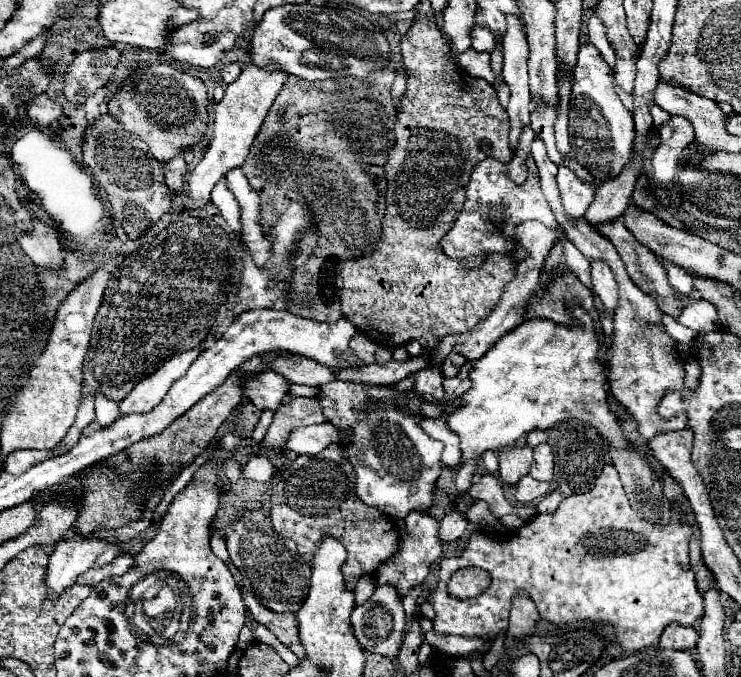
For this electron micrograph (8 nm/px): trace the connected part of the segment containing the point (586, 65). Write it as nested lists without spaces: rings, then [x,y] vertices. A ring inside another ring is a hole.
[[[582,45],[574,67],[570,95],[570,147],[576,161],[594,177],[596,183],[614,179],[628,167],[634,155],[634,121],[632,113],[622,105],[614,87],[614,71],[596,47]]]

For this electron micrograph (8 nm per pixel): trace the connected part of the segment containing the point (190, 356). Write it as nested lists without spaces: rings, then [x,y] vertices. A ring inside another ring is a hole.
[[[200,343],[194,349],[188,349],[184,353],[172,355],[162,367],[158,367],[158,371],[154,371],[152,375],[144,377],[130,391],[130,395],[120,401],[120,413],[122,415],[128,415],[128,413],[148,413],[148,411],[152,411],[162,401],[162,397],[172,387],[172,383],[186,373],[188,365],[206,347],[208,347],[208,343]]]

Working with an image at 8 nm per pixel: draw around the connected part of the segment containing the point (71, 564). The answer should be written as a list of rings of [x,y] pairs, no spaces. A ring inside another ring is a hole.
[[[74,531],[74,537],[62,539],[50,555],[50,565],[46,571],[46,587],[50,597],[60,597],[60,593],[74,585],[78,575],[82,575],[86,569],[102,567],[114,561],[120,553],[122,549],[118,543],[84,537]]]

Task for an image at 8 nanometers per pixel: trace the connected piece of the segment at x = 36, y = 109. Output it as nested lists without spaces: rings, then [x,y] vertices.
[[[40,93],[28,103],[28,117],[38,127],[48,127],[52,121],[56,121],[62,115],[60,103],[52,101],[46,93]]]

